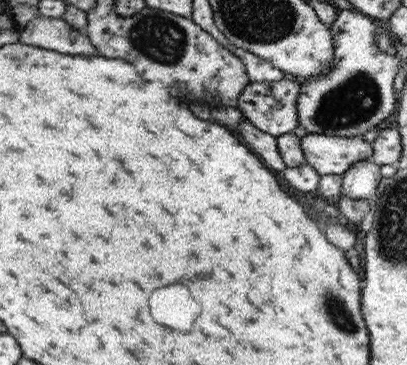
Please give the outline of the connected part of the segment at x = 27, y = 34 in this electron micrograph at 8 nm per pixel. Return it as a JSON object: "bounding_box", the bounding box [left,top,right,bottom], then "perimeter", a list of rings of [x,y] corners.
{"bounding_box":[19,19,97,56],"perimeter":[[[36,19],[20,29],[19,43],[37,46],[65,55],[97,56],[87,33],[69,28],[63,19]]]}

